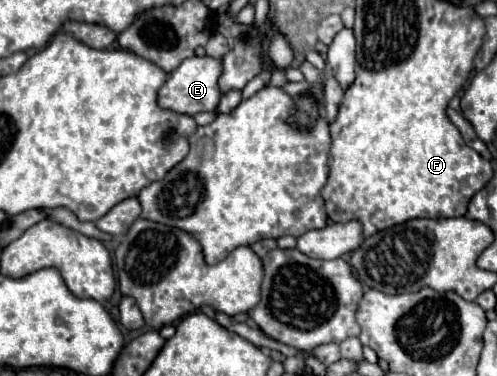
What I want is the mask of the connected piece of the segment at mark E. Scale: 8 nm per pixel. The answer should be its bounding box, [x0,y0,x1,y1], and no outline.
[158,57,222,115]

